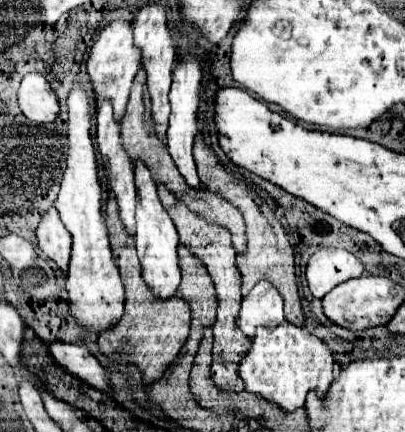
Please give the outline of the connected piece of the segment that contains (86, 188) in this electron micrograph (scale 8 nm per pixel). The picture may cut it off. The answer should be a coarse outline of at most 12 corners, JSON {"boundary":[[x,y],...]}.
{"boundary":[[68,95],[70,155],[56,199],[72,235],[66,303],[100,335],[124,287],[102,219],[88,97]]}

